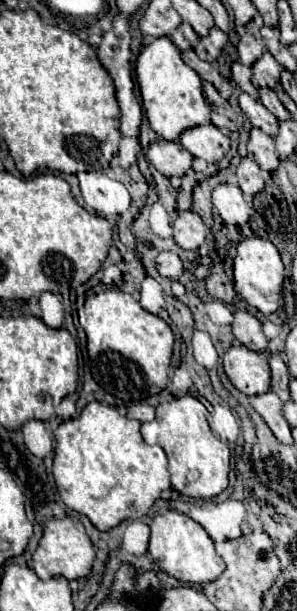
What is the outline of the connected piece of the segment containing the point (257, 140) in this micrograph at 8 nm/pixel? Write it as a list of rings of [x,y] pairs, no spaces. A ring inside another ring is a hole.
[[[252,127],[250,131],[250,141],[248,141],[248,151],[264,171],[274,171],[278,167],[278,155],[274,149],[274,139],[266,135],[264,131]]]

